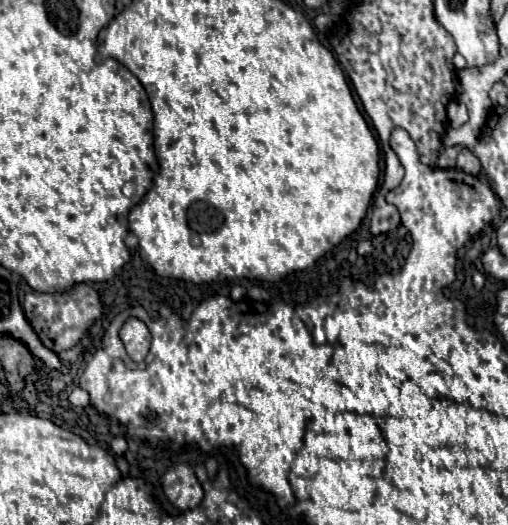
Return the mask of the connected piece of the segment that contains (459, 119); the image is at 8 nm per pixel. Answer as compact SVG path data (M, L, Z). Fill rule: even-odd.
M453 99L449 105L447 105L447 115L449 115L449 125L451 127L461 127L467 123L469 115L467 115L467 107L459 101L459 99Z

